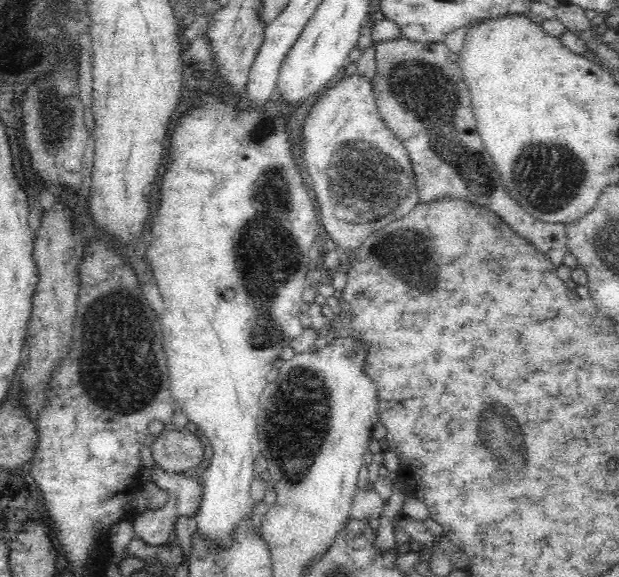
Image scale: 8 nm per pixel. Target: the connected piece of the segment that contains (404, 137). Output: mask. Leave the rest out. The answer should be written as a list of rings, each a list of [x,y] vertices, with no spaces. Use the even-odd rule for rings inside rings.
[[[402,36],[374,42],[373,48],[376,73],[371,79],[372,94],[386,129],[408,150],[416,178],[418,203],[427,204],[442,198],[456,198],[475,206],[482,206],[502,218],[516,234],[526,238],[526,241],[550,259],[554,267],[563,265],[564,255],[569,251],[566,226],[562,223],[544,223],[536,219],[510,197],[478,135],[471,96],[459,64],[459,54],[450,51],[444,42],[422,43],[410,41]]]

